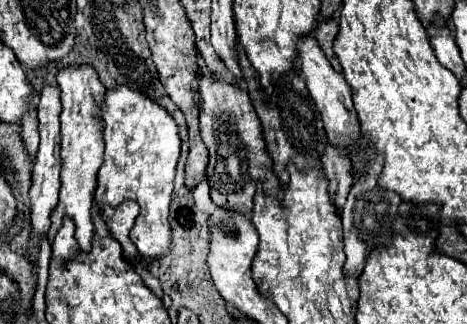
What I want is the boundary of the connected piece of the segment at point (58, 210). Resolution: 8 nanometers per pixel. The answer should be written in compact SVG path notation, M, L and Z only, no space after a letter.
M67 65L59 69L57 83L61 87L61 191L59 203L53 211L53 223L47 233L49 241L55 237L61 227L63 217L71 217L77 225L75 239L79 241L81 251L91 249L93 239L93 223L91 223L91 207L93 207L93 191L97 187L97 171L103 163L103 135L101 135L101 119L97 117L97 107L103 99L105 87L99 81L97 71L91 65Z

